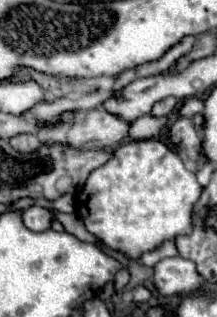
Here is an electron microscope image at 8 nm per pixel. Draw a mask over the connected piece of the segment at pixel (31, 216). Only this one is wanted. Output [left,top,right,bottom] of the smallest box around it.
[22,206,54,232]

